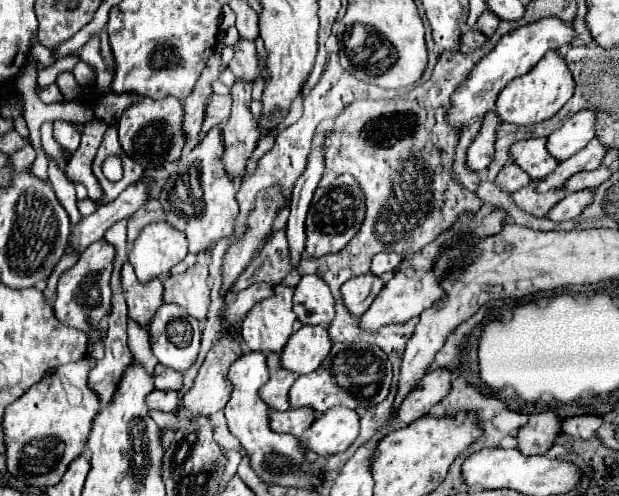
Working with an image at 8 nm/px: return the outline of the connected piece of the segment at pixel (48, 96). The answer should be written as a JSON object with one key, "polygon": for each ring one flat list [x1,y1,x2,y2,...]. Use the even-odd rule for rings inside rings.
{"polygon":[[51,84,51,86,47,86,47,88,37,88,37,94,39,94,39,98,45,102,45,104,53,104,53,102,63,102,63,94,61,94,61,90,55,86,55,84]]}

